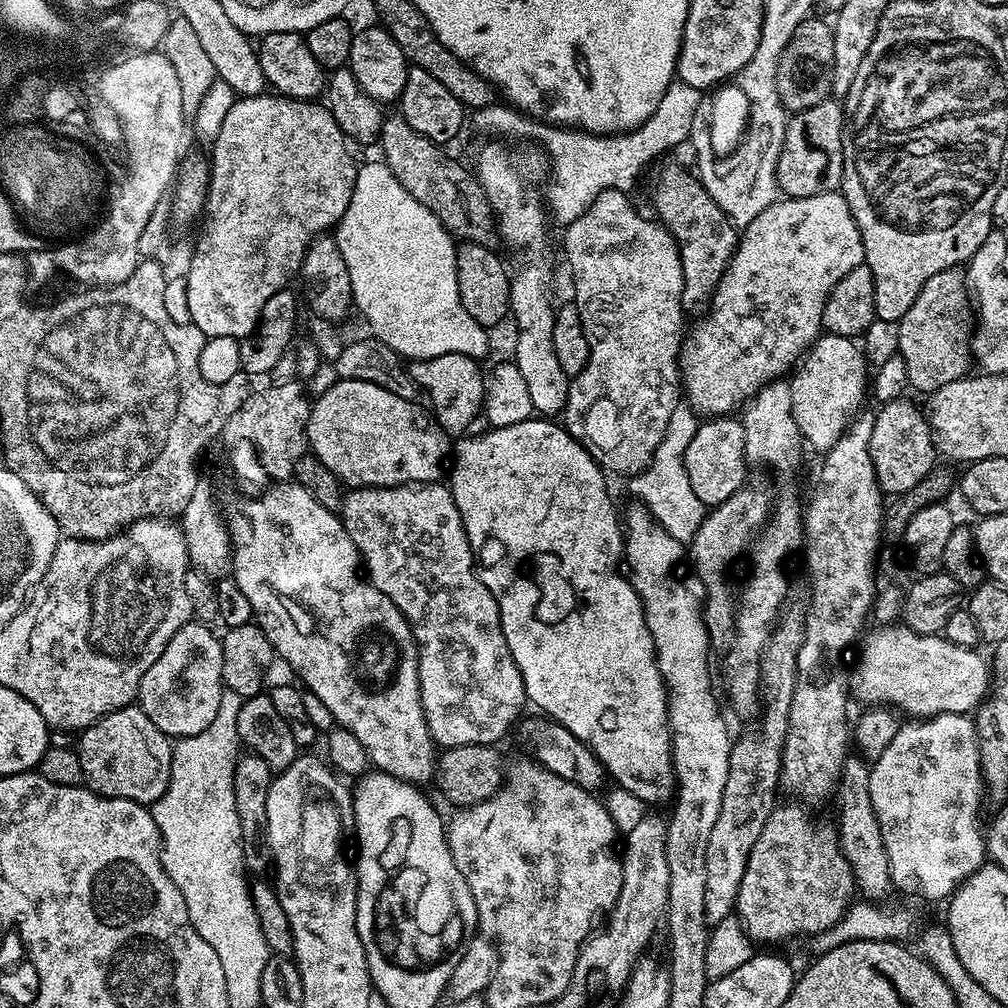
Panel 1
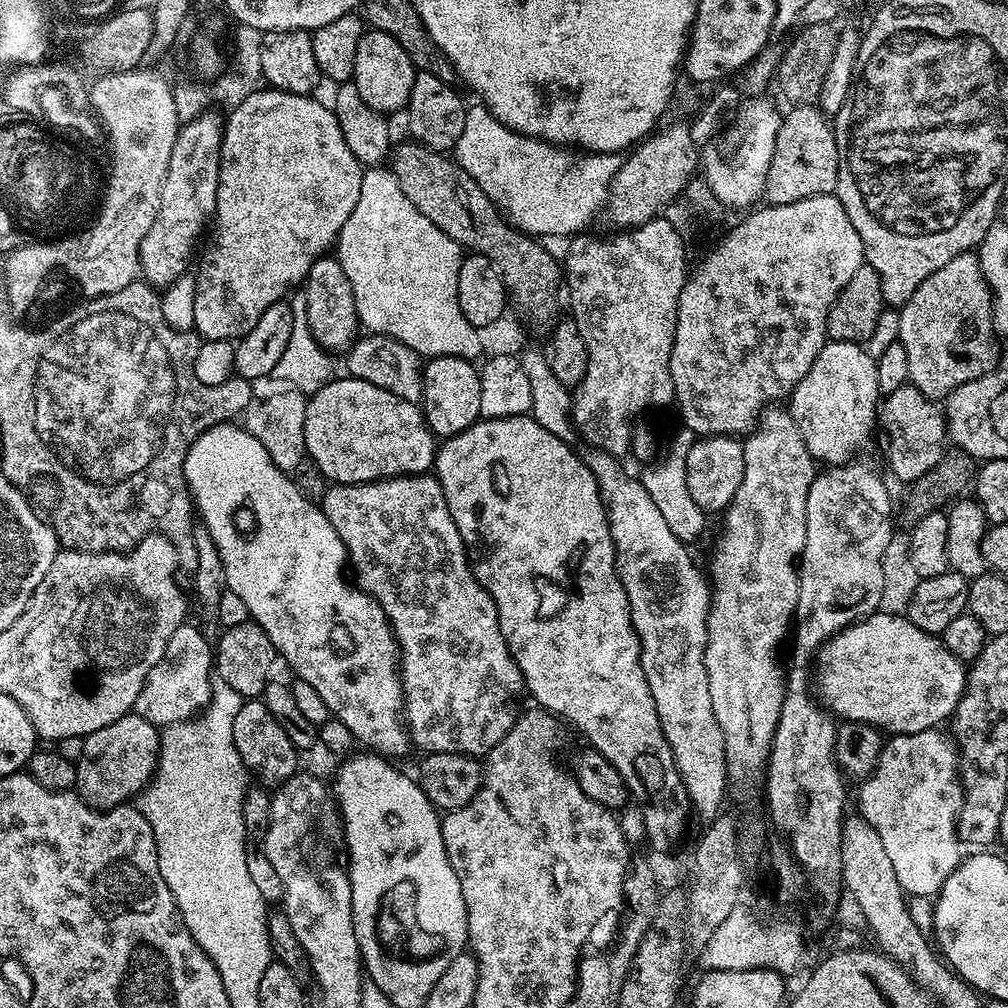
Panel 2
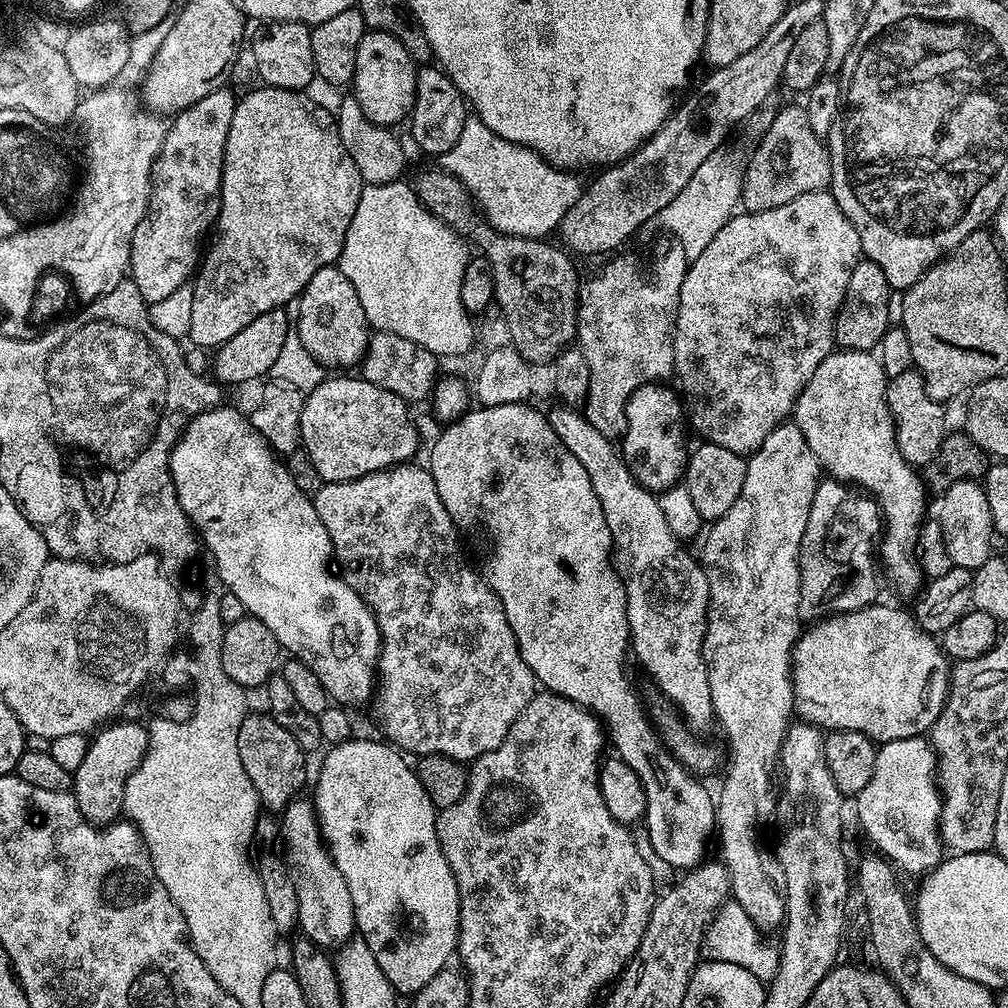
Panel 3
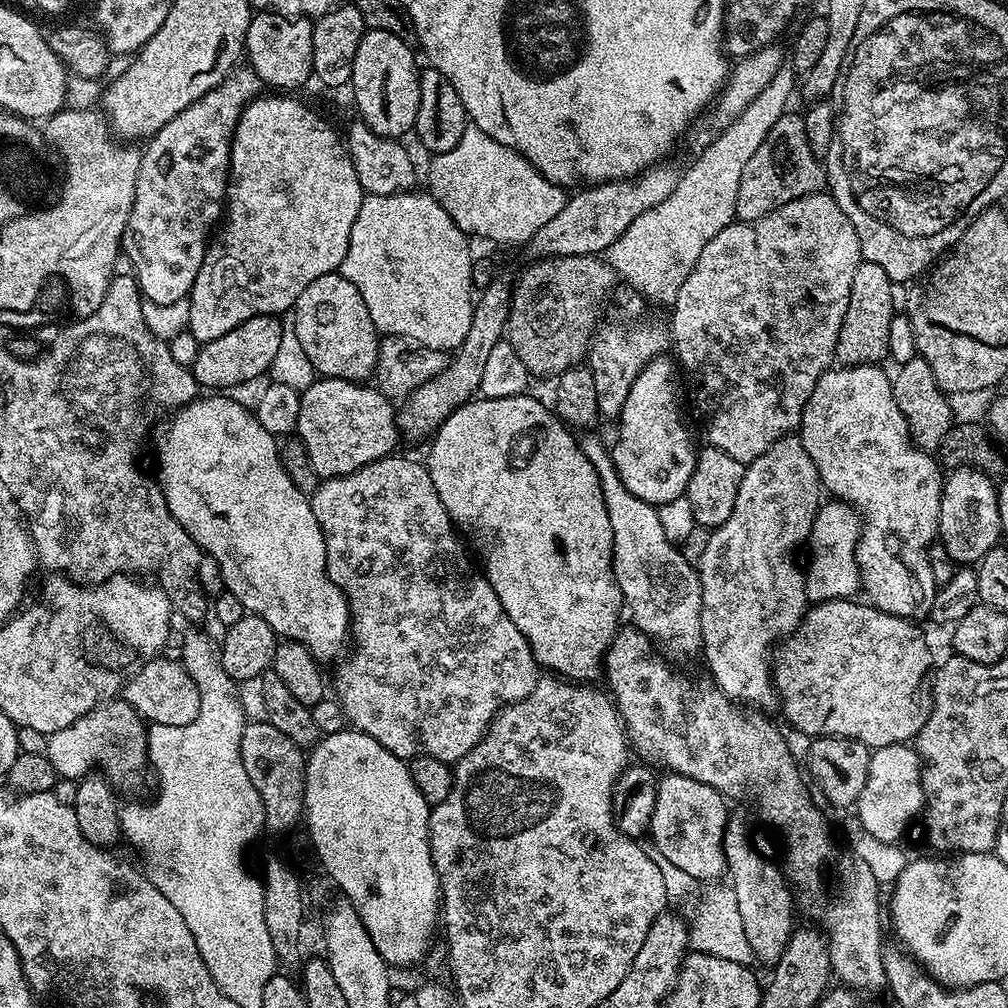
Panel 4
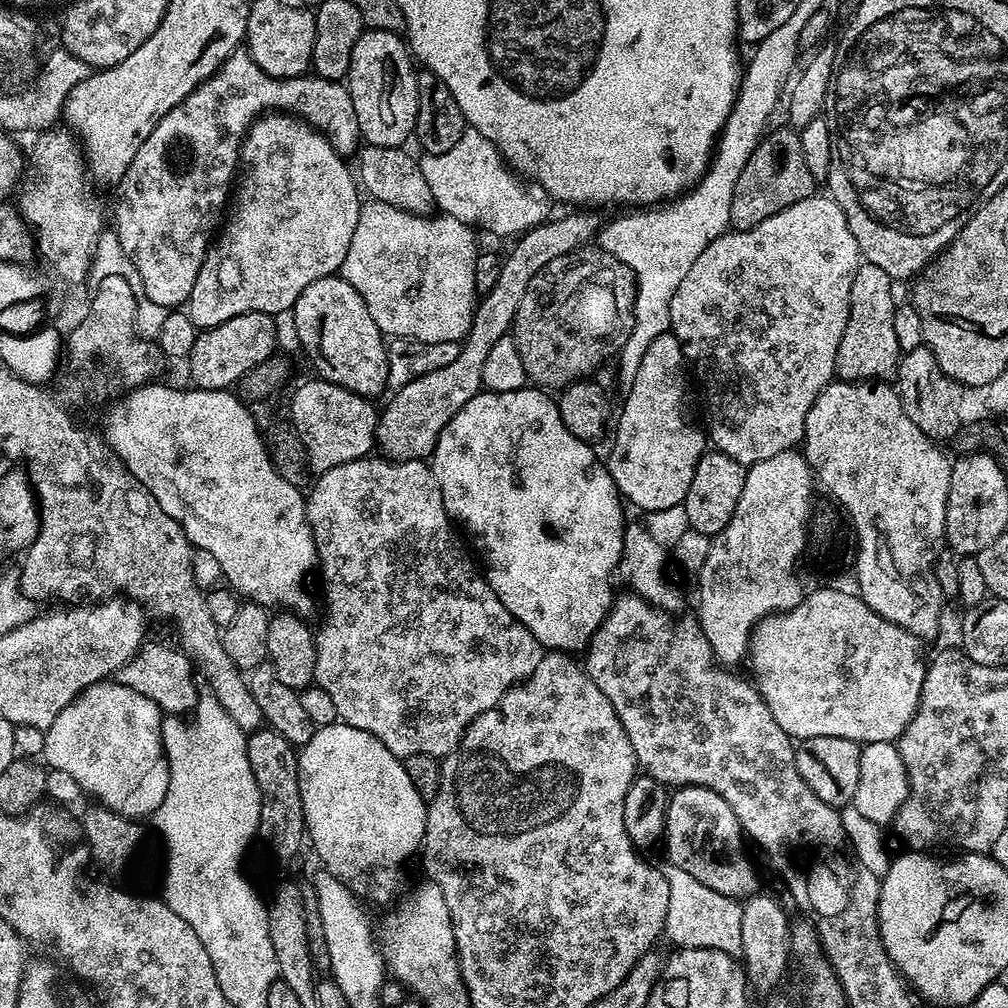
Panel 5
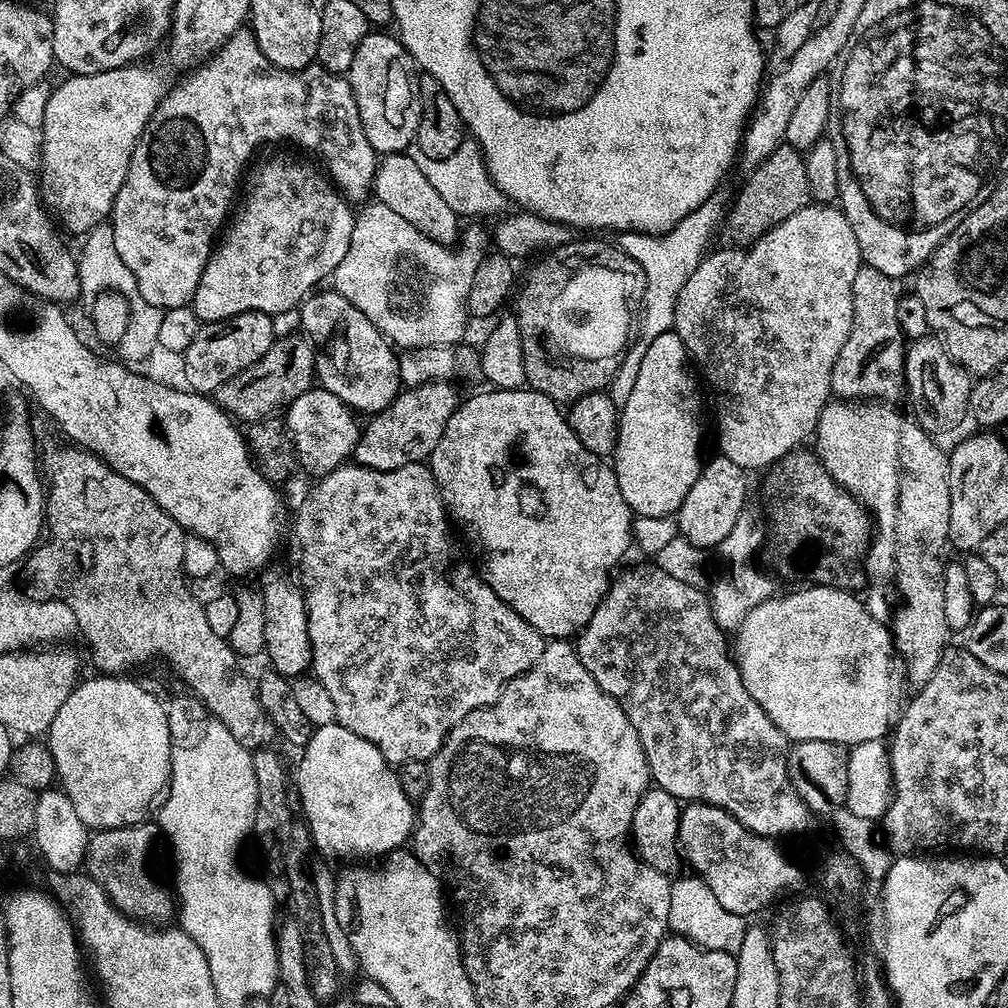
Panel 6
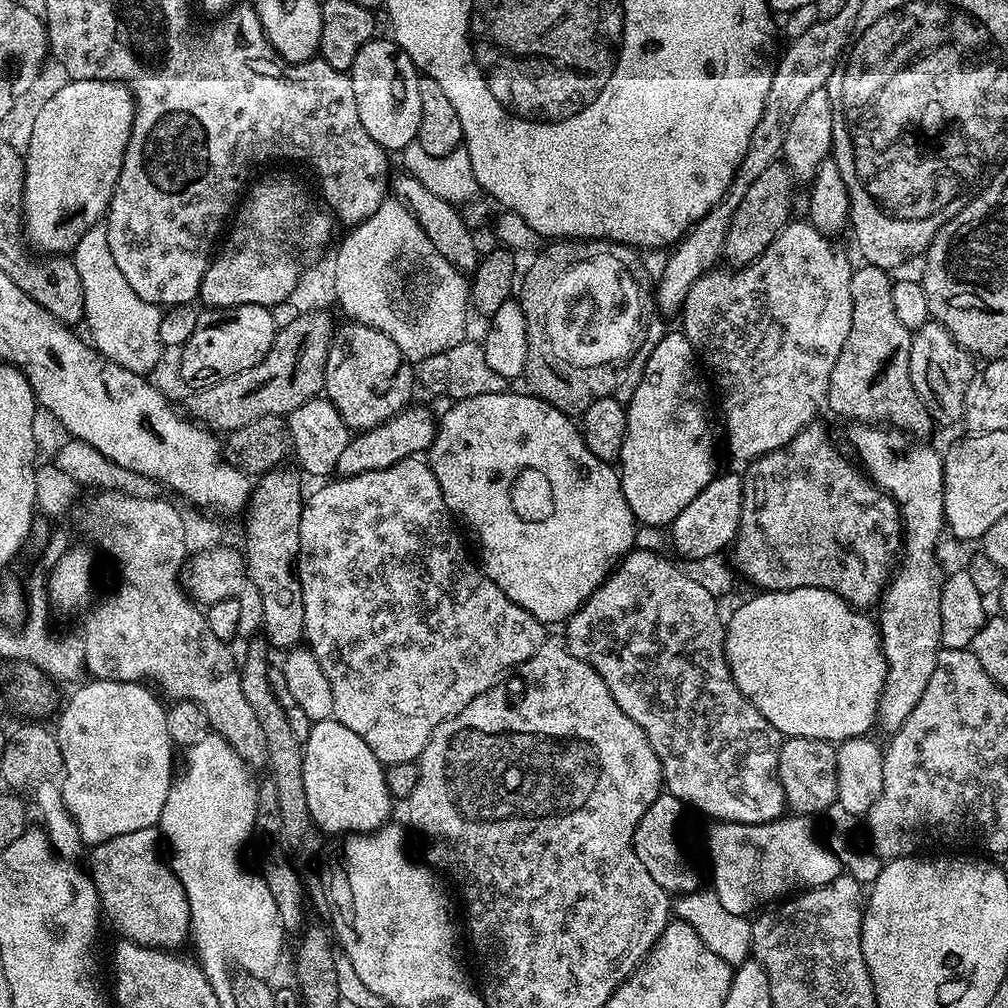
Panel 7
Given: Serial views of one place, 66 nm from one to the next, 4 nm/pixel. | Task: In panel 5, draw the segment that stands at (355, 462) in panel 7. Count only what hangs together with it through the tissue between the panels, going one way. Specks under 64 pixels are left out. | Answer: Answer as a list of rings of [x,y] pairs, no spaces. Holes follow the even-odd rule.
[[[595,211],[565,212],[568,213],[557,220],[549,218],[538,227],[531,228],[513,243],[516,245],[512,253],[503,257],[498,282],[494,282],[489,292],[479,297],[476,310],[472,313],[472,329],[463,341],[458,358],[450,362],[450,366],[442,366],[442,370],[430,370],[430,374],[422,374],[391,393],[392,401],[382,408],[376,425],[375,447],[381,448],[384,451],[381,453],[387,459],[427,461],[431,457],[446,422],[450,422],[450,418],[454,418],[454,414],[458,414],[458,410],[462,410],[470,398],[482,391],[482,366],[486,366],[490,346],[494,346],[498,338],[509,335],[512,320],[518,314],[518,302],[522,302],[522,294],[526,294],[530,278],[534,278],[542,266],[554,262],[554,258],[595,241],[602,227],[602,220],[592,213]]]

